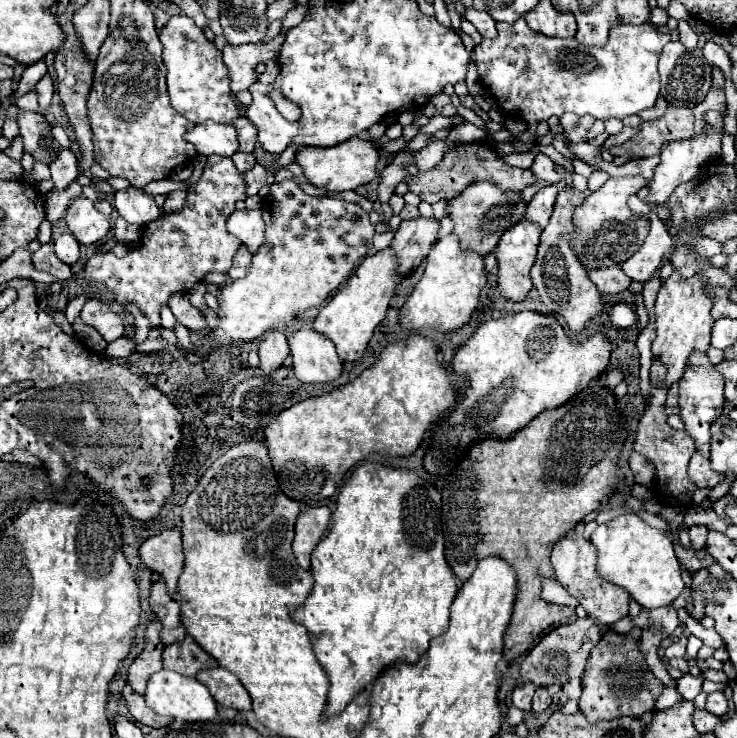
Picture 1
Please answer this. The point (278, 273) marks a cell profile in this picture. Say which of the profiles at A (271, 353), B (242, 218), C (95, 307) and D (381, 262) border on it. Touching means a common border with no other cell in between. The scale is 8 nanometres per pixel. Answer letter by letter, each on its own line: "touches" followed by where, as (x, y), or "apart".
A: touches (274, 330)
B: touches (264, 231)
C: apart
D: touches (351, 274)

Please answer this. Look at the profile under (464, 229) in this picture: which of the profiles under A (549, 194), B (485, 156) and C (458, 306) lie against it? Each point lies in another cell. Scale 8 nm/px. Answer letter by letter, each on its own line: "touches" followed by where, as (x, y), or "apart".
A: touches (525, 210)
B: touches (489, 181)
C: touches (464, 249)

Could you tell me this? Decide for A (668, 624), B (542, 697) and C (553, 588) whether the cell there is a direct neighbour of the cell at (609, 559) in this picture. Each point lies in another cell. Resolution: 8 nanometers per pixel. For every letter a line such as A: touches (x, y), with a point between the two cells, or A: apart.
A: touches (659, 607)
B: apart
C: apart

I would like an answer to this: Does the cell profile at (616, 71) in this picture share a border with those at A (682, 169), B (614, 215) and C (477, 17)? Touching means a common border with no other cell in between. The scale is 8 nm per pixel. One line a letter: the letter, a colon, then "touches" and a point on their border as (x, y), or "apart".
A: apart
B: apart
C: touches (496, 33)

